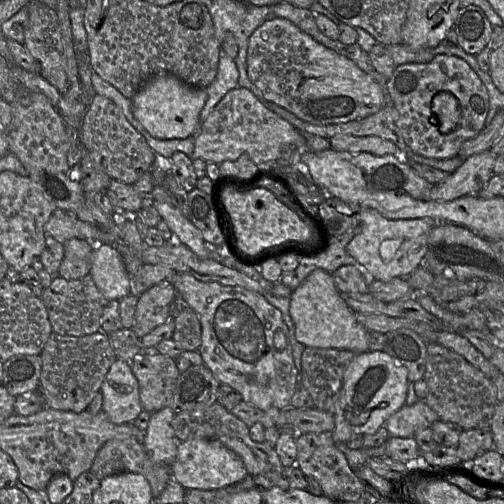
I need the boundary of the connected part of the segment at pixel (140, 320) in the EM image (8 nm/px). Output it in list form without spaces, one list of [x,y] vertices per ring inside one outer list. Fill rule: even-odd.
[[[168,281],[151,287],[138,297],[132,331],[139,339],[173,319],[175,297],[176,290]]]

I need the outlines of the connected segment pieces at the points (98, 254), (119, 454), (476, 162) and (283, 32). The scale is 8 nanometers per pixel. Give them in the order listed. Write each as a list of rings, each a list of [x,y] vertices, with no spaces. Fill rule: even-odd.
[[[114,245],[94,246],[89,275],[107,301],[120,301],[131,292],[131,276]]]
[[[133,437],[107,441],[98,450],[90,470],[100,481],[118,473],[141,474],[149,482],[153,498],[161,494],[172,478],[170,466],[156,463],[142,442]]]
[[[490,150],[473,155],[442,182],[432,185],[430,199],[451,201],[456,198],[477,195],[489,182],[498,155]]]
[[[269,17],[251,35],[250,80],[263,97],[316,125],[339,124],[378,112],[386,103],[384,87],[344,55],[327,48],[285,18]]]

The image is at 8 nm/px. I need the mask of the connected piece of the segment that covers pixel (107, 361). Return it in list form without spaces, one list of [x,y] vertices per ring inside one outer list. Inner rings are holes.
[[[102,331],[75,337],[52,332],[40,353],[42,360],[39,389],[46,407],[79,413],[86,410],[117,357]]]

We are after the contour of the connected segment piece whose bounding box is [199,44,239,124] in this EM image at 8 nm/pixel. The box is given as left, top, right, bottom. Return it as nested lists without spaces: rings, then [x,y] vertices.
[[[222,47],[219,53],[219,68],[213,82],[206,88],[207,101],[200,112],[200,124],[203,123],[217,103],[232,89],[238,87],[239,71],[235,61]]]

